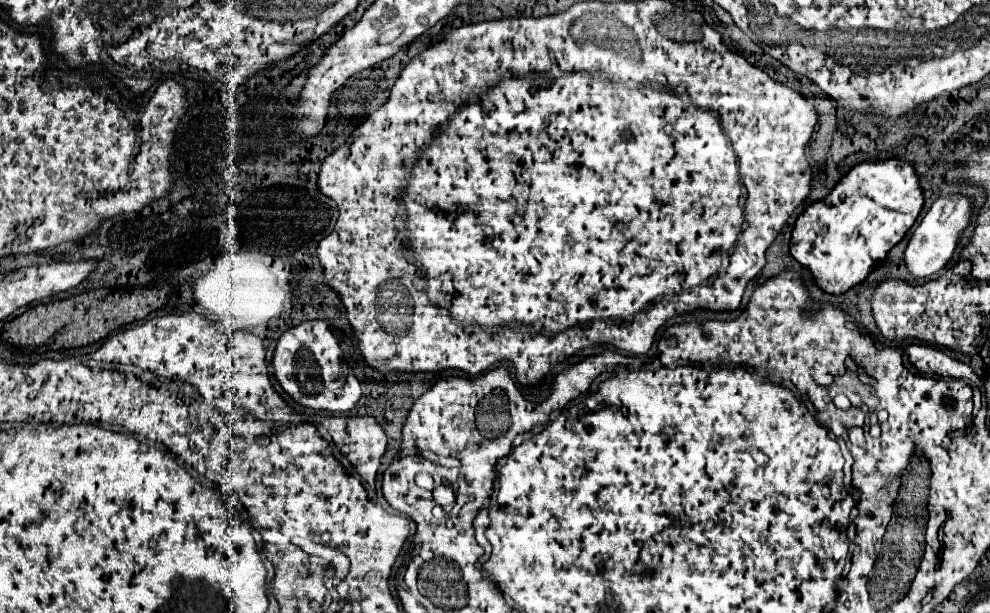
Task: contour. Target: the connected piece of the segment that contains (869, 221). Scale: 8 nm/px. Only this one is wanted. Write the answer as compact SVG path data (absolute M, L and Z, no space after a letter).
M899 160L885 162L863 162L851 168L847 176L831 190L825 200L811 204L795 222L793 238L791 238L791 256L805 268L809 268L815 284L827 294L843 294L849 288L861 284L869 272L883 264L889 250L899 244L905 232L913 226L915 218L923 208L923 194L919 188L919 180L911 164Z

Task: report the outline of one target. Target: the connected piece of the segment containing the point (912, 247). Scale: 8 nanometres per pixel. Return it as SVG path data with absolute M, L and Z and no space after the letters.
M941 196L933 202L933 206L929 208L925 218L917 226L917 230L913 232L913 236L905 248L905 256L903 256L907 270L915 280L929 278L931 274L939 272L951 260L955 246L957 246L957 240L959 240L959 234L971 222L971 214L973 214L973 204L965 196L953 196L953 198Z

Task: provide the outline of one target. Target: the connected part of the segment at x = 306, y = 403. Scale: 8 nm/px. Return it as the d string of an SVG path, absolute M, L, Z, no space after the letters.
M321 320L303 322L283 332L277 342L271 366L281 388L303 408L343 414L349 412L361 398L359 380L355 378L353 370L345 366L337 338Z

